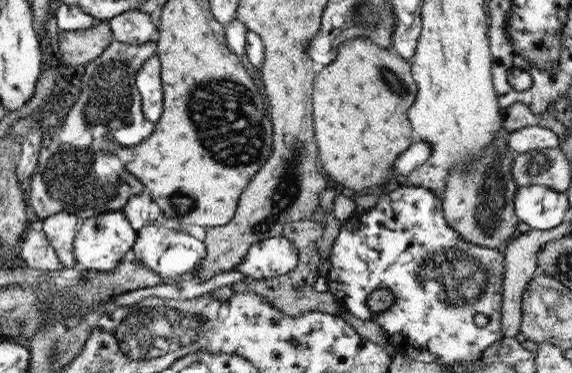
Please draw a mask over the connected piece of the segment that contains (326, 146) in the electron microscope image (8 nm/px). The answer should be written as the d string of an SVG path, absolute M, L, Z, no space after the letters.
M356 37L355 39L348 39L350 43L342 43L338 49L338 57L336 61L332 62L330 67L324 67L318 75L316 75L316 83L314 83L314 135L316 135L316 143L318 143L318 159L322 161L322 169L340 184L345 192L350 190L360 193L364 189L370 189L370 187L380 187L388 184L392 176L390 177L390 167L392 167L392 161L398 159L400 153L404 153L410 145L412 145L412 125L408 121L408 109L414 105L414 99L416 99L418 88L416 88L416 82L411 74L411 64L408 60L400 57L393 51L388 49L382 49L378 45L374 45L370 39L366 37Z

